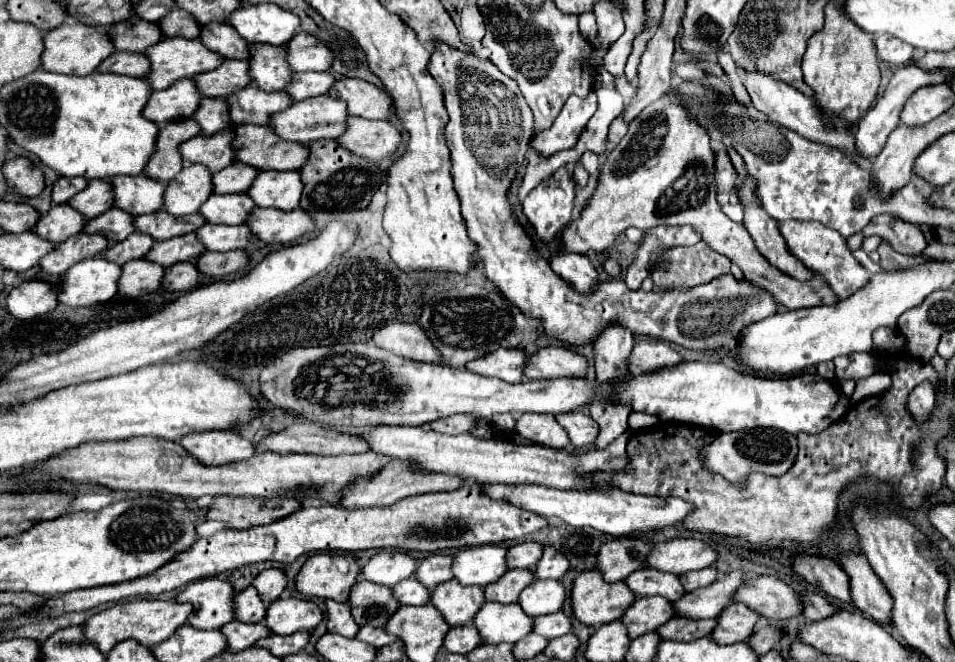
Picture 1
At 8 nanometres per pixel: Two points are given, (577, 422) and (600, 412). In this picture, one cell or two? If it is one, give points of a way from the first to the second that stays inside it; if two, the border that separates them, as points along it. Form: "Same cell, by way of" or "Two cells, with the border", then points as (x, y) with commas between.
Two cells, with the border (572, 447), (582, 448), (588, 446), (598, 436), (599, 427), (596, 421), (590, 417), (588, 410)

